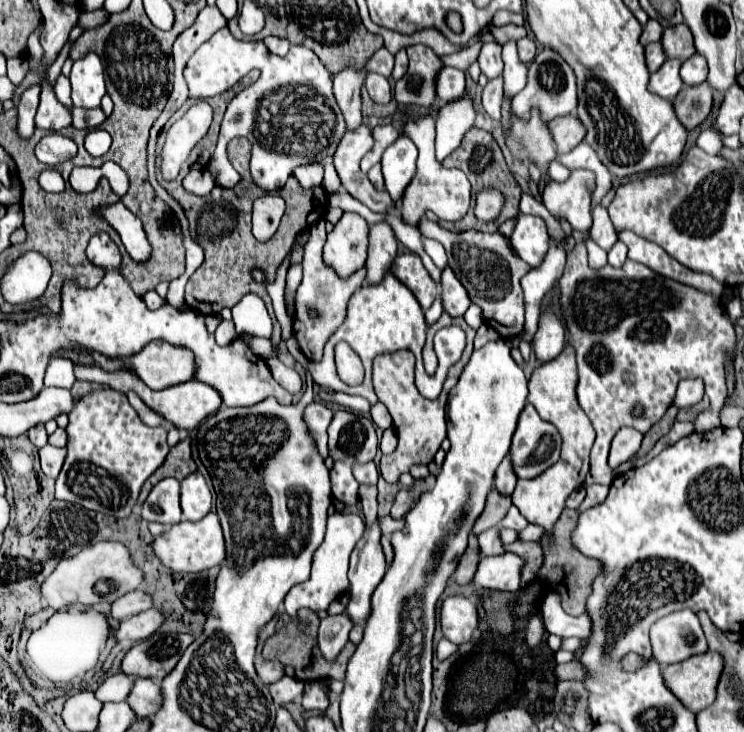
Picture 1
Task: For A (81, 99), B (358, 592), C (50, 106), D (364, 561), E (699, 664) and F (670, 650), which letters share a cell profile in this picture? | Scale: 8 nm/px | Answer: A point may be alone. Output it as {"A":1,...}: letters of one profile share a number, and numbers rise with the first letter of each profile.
{"A":1,"B":2,"C":3,"D":2,"E":4,"F":5}

